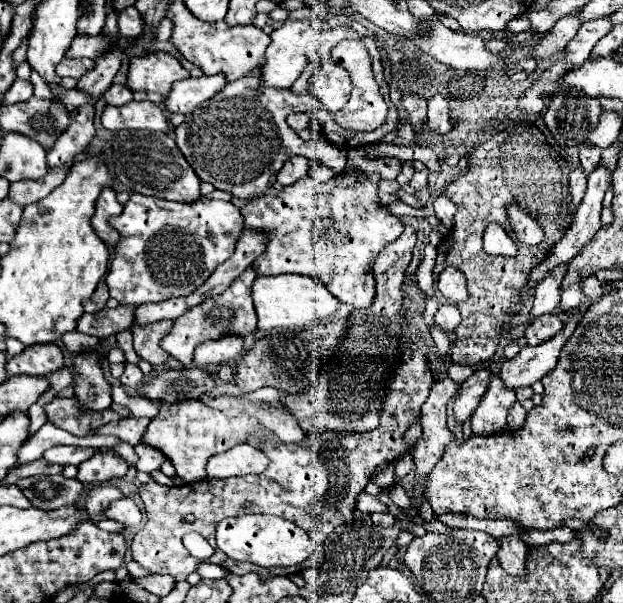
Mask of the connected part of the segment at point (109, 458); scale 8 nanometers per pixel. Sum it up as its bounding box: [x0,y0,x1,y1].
[77,450,129,484]

